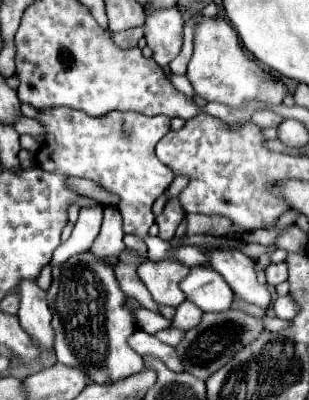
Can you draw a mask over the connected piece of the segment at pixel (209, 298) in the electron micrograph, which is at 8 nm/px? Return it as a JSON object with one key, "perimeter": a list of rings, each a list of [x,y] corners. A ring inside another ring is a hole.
{"perimeter":[[[194,267],[190,275],[180,283],[186,299],[192,301],[204,313],[220,313],[232,307],[234,293],[230,285],[210,267]]]}

